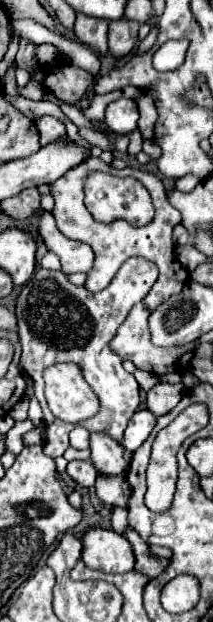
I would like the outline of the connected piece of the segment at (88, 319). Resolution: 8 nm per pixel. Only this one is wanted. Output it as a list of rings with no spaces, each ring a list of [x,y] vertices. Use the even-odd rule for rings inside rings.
[[[128,258],[114,280],[98,294],[88,292],[84,286],[74,286],[62,270],[46,270],[40,268],[34,276],[20,288],[20,296],[16,300],[16,318],[18,318],[18,334],[22,344],[20,364],[34,380],[36,398],[44,410],[44,426],[46,426],[46,444],[42,452],[48,458],[58,458],[68,448],[68,432],[74,426],[84,426],[90,432],[108,432],[112,438],[120,440],[128,420],[134,416],[140,406],[140,388],[130,372],[122,368],[122,358],[110,350],[110,340],[114,332],[128,316],[130,308],[140,302],[152,284],[158,278],[158,268],[146,258]],[[56,362],[72,362],[82,370],[84,380],[90,384],[94,394],[100,400],[100,410],[94,418],[86,422],[68,424],[60,418],[54,418],[44,398],[44,370]]]

